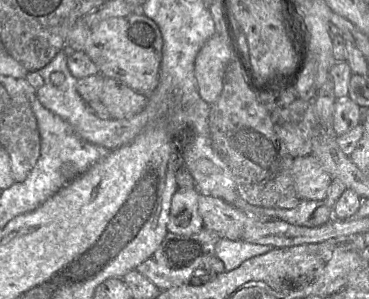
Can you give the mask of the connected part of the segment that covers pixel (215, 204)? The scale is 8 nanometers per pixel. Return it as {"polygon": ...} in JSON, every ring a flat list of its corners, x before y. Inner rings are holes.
{"polygon":[[200,193,198,211,203,219,203,227,220,237,242,240,242,234,249,216,242,210,221,198]]}

